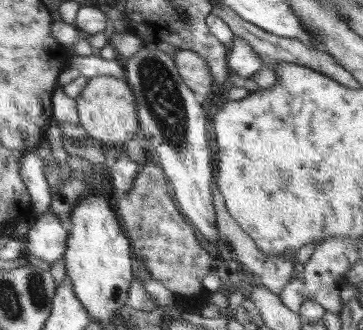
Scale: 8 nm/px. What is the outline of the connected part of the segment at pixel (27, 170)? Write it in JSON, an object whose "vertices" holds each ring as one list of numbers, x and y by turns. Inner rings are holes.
{"vertices":[[27,153,20,160,19,176,31,194,33,217,41,216,51,208,52,192,44,175,44,164,37,153]]}

